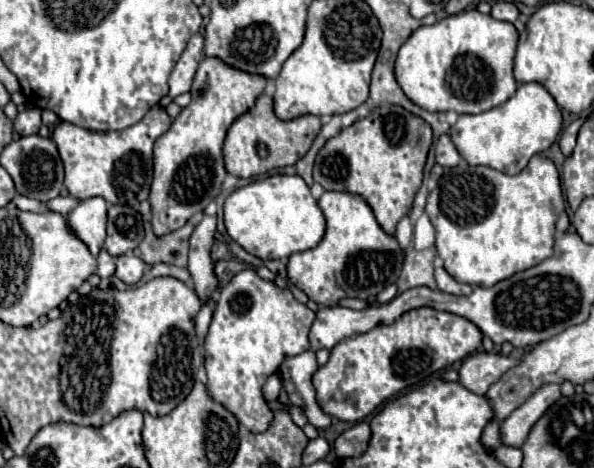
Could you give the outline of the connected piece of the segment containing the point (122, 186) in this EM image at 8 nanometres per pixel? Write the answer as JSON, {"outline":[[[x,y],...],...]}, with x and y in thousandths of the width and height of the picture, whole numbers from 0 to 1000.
{"outline":[[[259,224],[239,259],[205,280],[165,284],[101,259],[88,280],[88,297],[98,314],[108,353],[111,370],[108,395],[114,412],[131,429],[165,417],[189,438],[222,438],[222,442],[249,425],[256,391],[256,314],[259,301],[286,276],[286,263],[290,259],[279,233],[269,224]]]}

